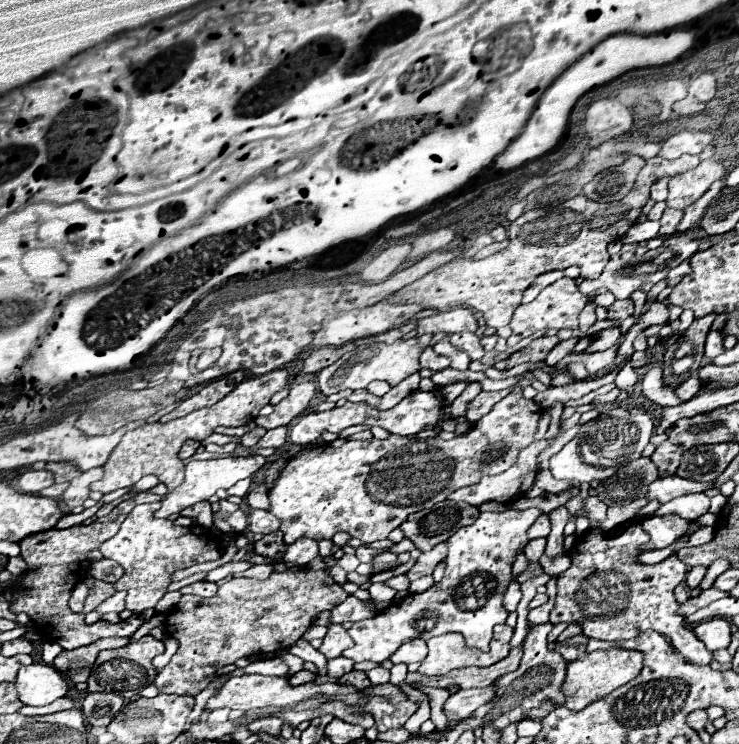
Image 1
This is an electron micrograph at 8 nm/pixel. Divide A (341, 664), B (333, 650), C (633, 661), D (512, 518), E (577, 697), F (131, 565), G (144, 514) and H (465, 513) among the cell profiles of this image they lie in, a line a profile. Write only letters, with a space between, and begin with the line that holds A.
A
B
C E
D
F G
H

